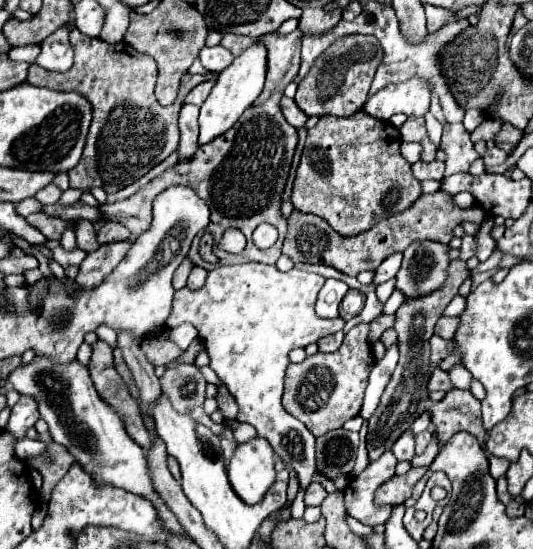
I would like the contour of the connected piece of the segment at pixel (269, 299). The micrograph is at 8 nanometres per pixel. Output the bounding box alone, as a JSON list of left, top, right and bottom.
[167,263,343,487]

